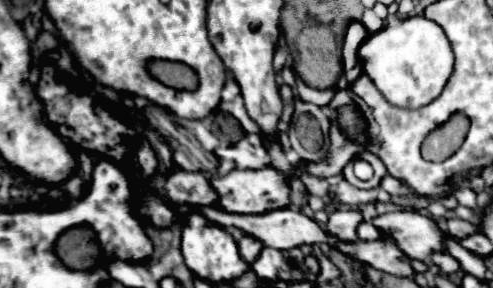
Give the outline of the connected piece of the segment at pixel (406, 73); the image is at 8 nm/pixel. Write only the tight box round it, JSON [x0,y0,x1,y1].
[358,16,454,108]

